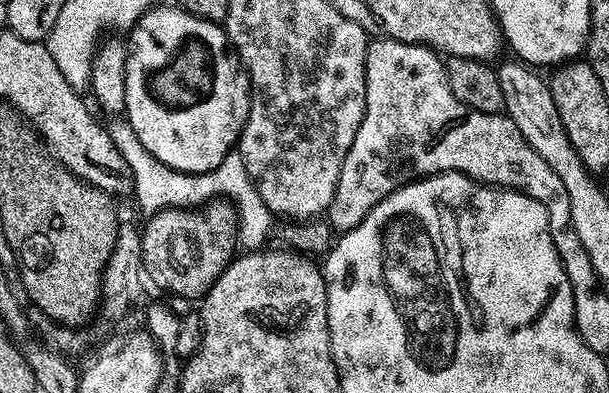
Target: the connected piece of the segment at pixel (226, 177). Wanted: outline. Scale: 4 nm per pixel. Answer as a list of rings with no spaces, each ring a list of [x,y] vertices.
[[[111,119],[106,122],[105,128],[117,151],[125,159],[125,163],[131,172],[133,182],[133,194],[139,200],[139,205],[147,215],[158,213],[165,209],[186,210],[190,201],[195,201],[198,197],[217,197],[213,199],[225,199],[233,203],[233,209],[239,218],[238,244],[247,251],[259,251],[268,244],[267,236],[272,236],[273,214],[267,210],[266,203],[261,199],[261,195],[255,190],[255,185],[251,181],[251,176],[247,174],[247,168],[243,162],[243,156],[238,151],[225,154],[221,164],[217,165],[213,171],[208,173],[179,173],[171,169],[165,163],[161,163],[137,139],[133,127],[125,119]]]

